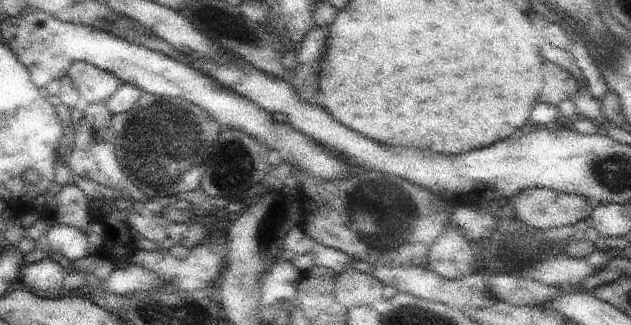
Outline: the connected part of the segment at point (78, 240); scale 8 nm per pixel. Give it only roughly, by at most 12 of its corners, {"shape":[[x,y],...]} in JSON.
{"shape":[[52,224],[41,244],[73,262],[89,253],[88,232]]}

